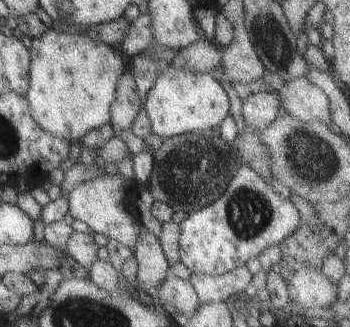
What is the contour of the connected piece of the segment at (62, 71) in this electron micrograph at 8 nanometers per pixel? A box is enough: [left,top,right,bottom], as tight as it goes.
[24,28,127,144]

